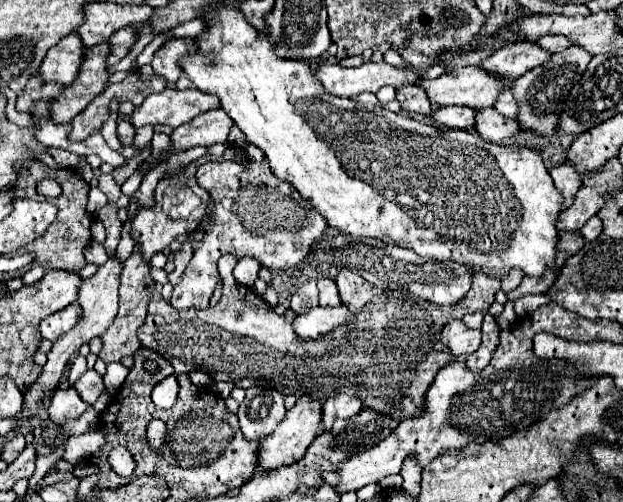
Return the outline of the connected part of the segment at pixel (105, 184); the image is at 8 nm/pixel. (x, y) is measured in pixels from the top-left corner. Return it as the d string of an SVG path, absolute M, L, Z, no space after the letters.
M101 175L99 177L99 189L109 197L109 201L117 201L121 195L121 187L115 183L113 175Z

